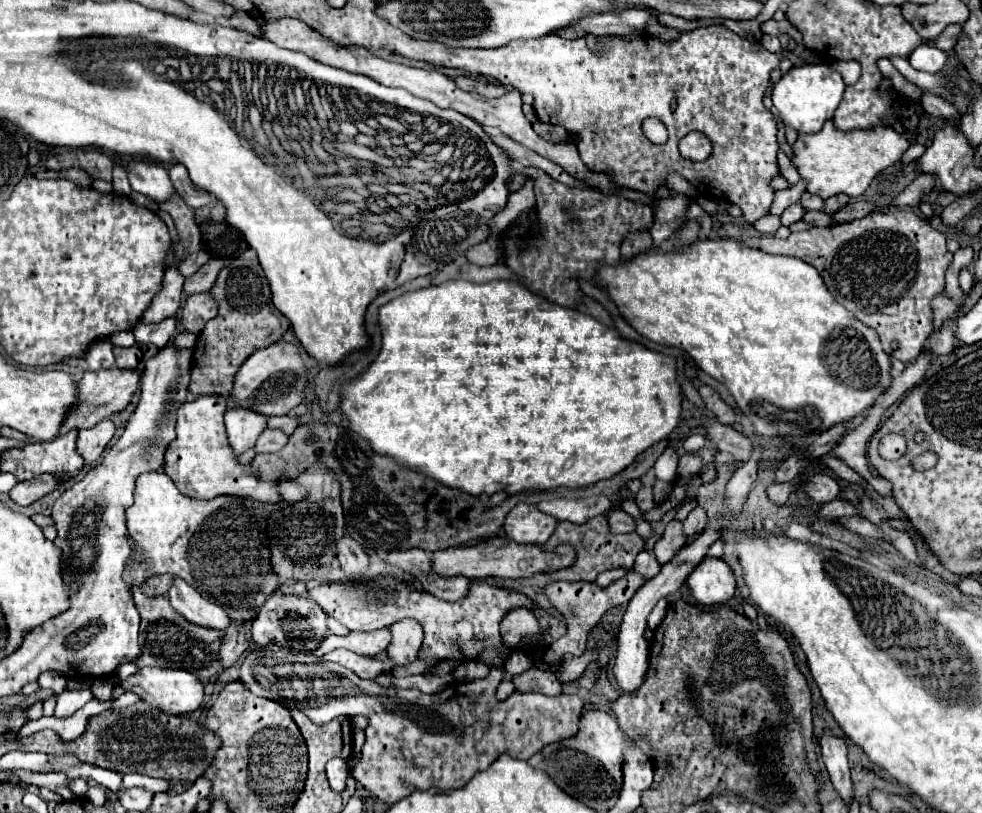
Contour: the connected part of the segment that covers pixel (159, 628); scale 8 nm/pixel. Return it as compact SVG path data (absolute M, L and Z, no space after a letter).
M148 579L142 585L134 585L134 589L136 589L134 601L140 607L140 617L142 617L142 623L140 623L140 647L142 647L142 655L140 655L140 661L136 661L138 669L142 669L142 667L180 667L180 669L192 671L196 677L206 677L206 679L216 677L220 673L218 649L220 649L222 635L218 631L208 631L204 627L196 627L196 625L188 623L184 617L180 617L172 609L170 599L166 595L146 595L144 593L144 585L146 583L148 583Z

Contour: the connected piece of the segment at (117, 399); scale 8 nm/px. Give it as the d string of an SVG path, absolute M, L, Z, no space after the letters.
M118 367L100 369L100 371L86 371L84 377L78 381L78 387L76 387L78 389L76 391L76 403L68 411L58 433L64 435L72 427L76 427L76 429L92 427L98 419L104 419L116 411L122 411L130 403L138 385L140 385L140 373L138 371L128 371L128 369L118 369Z

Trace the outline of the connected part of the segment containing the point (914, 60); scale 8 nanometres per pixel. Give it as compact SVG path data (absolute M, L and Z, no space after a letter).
M920 45L912 55L910 55L910 65L918 71L928 71L928 73L938 73L944 69L948 61L948 53L940 51L938 47L932 45Z

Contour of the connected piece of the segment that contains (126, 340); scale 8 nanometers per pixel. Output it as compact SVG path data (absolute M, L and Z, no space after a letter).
M132 331L114 333L109 339L113 345L124 348L131 347L136 343Z

